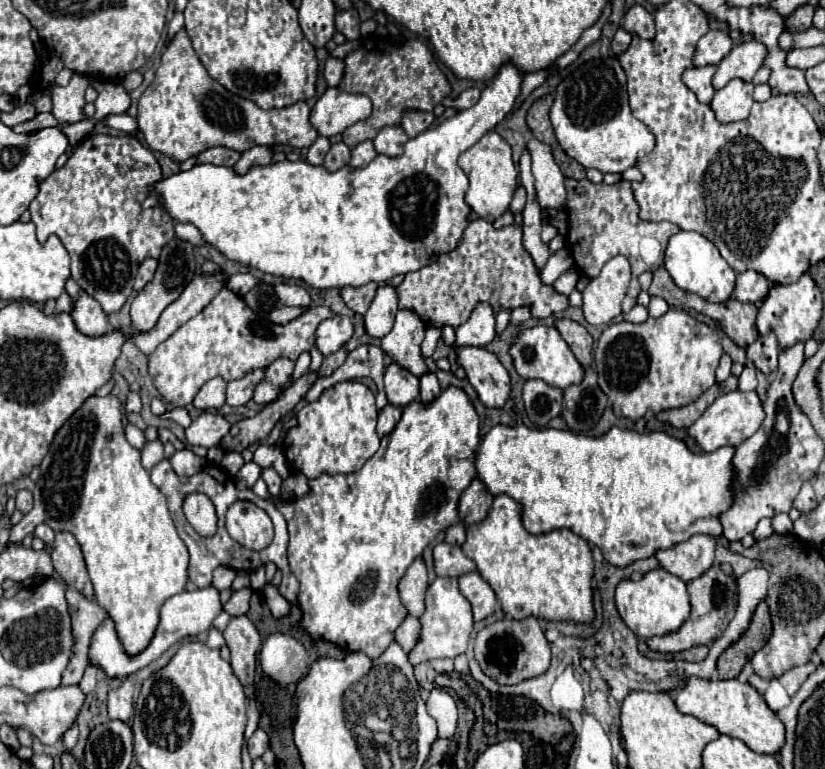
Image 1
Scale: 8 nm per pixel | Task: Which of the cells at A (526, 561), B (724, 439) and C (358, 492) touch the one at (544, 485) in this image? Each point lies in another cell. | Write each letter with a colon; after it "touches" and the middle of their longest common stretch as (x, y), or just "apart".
A: touches (544, 532)
B: touches (719, 448)
C: touches (473, 458)

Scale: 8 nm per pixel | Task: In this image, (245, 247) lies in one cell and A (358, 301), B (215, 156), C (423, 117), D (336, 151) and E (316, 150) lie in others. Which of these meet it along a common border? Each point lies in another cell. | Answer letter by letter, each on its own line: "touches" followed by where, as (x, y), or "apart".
A: touches (361, 284)
B: touches (215, 164)
C: touches (419, 133)
D: touches (334, 170)
E: touches (311, 163)

